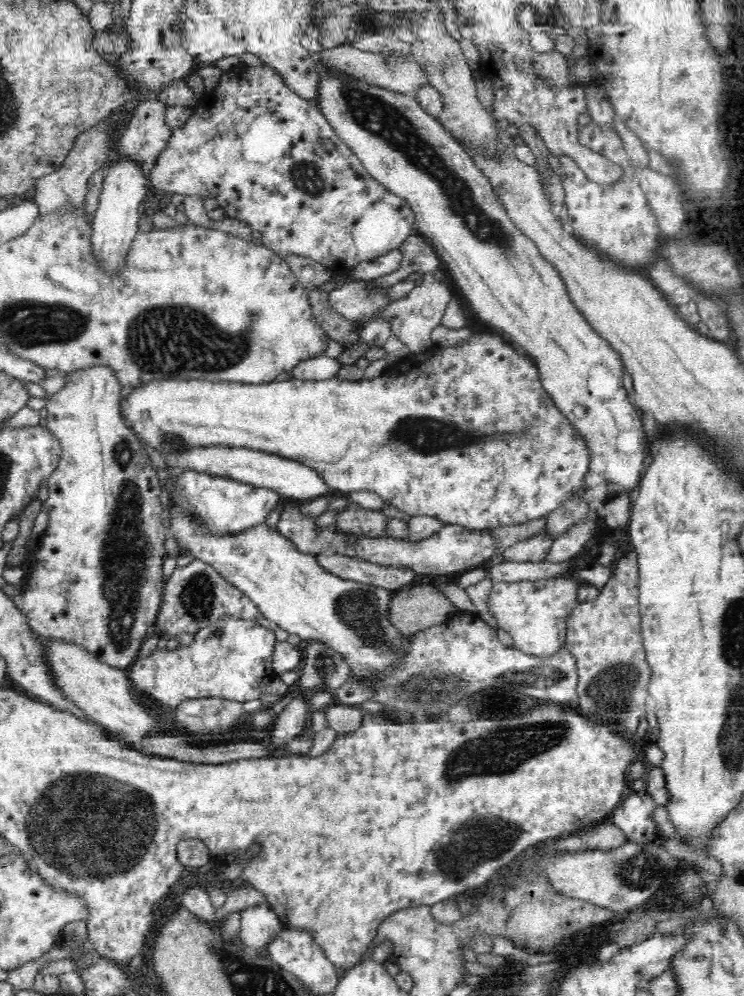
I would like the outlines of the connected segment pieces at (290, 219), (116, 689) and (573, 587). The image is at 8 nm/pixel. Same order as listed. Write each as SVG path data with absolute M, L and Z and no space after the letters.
M239 63L235 67L222 72L220 82L212 90L208 103L200 106L194 103L192 108L192 117L184 123L184 126L172 129L171 137L168 139L165 147L157 154L156 162L150 169L149 180L154 191L160 190L170 194L194 195L203 199L214 198L225 211L226 216L245 220L252 230L259 231L261 233L260 242L266 248L276 252L281 258L286 258L288 254L298 254L298 256L312 258L320 264L327 265L330 269L334 268L334 270L340 268L340 266L345 266L345 270L349 271L354 268L355 264L364 261L364 256L370 256L370 259L375 258L374 254L362 254L364 248L356 248L358 242L354 240L354 230L358 230L358 222L366 214L366 210L370 206L374 206L376 202L380 202L380 200L386 201L386 204L390 203L390 206L394 206L394 210L400 210L400 206L403 204L404 208L408 210L408 214L410 214L408 235L415 230L415 217L411 209L408 209L408 206L404 203L405 199L388 192L384 185L372 177L364 168L363 162L342 141L340 135L334 131L320 108L294 94L270 65L264 64L263 66L252 67Z
M48 638L44 641L48 649L48 663L52 665L56 683L62 687L64 695L78 703L96 724L104 728L109 738L123 742L130 747L133 745L140 748L144 740L156 734L164 734L164 728L160 726L160 722L152 718L148 710L144 710L134 700L130 692L131 682L125 671L100 662L97 656L76 644L52 642Z
M565 577L548 578L542 581L523 581L516 583L494 582L490 594L488 594L487 607L492 618L497 620L497 627L503 628L512 637L513 646L534 656L554 654L566 639L566 617L571 608L580 602L578 600L578 586L575 581Z

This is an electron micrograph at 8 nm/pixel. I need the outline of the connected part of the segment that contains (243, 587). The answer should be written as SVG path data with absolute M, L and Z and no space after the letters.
M169 503L170 506L170 528L168 533L174 538L176 542L178 542L179 546L182 548L186 548L189 550L190 559L199 558L201 561L206 561L208 564L211 564L220 574L228 580L231 584L234 584L241 592L244 592L244 595L247 595L250 600L257 606L259 610L259 614L263 615L266 619L271 620L278 624L282 630L286 630L286 632L297 634L302 642L308 641L310 639L315 641L320 641L321 643L329 646L334 652L338 653L344 660L345 664L347 664L347 668L349 668L349 673L347 674L347 679L334 691L335 697L338 704L342 705L355 705L362 704L362 702L368 702L368 700L372 700L374 696L376 696L376 681L378 678L386 678L388 674L392 674L392 672L396 672L398 670L398 662L400 660L404 660L406 658L406 654L410 652L410 640L409 637L404 635L392 621L390 621L390 600L393 598L394 592L388 591L386 588L379 588L378 586L373 586L372 584L362 584L360 582L344 580L343 578L337 577L332 573L329 573L320 563L316 560L315 555L311 554L302 554L296 550L296 547L290 542L287 538L284 538L276 529L268 527L266 524L261 525L260 527L255 527L254 529L248 530L244 533L236 534L236 536L211 536L211 534L207 534L206 529L202 529L198 523L196 523L196 519L192 519L190 515L186 517L186 515L180 515L178 511L176 511L176 506Z

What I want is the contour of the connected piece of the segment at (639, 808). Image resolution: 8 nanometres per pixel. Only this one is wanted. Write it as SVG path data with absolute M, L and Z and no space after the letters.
M636 792L610 813L610 820L626 833L628 841L654 843L661 839L658 823L654 819L656 806L652 795Z

